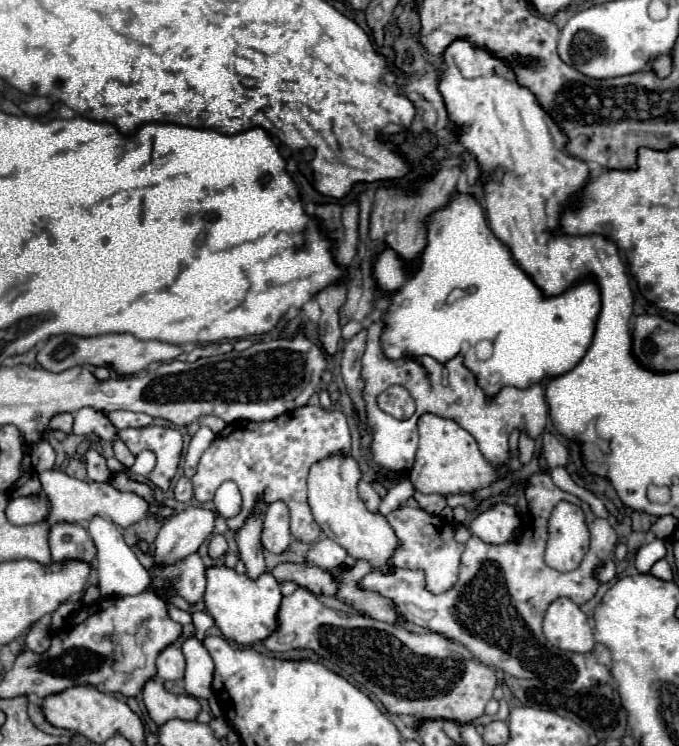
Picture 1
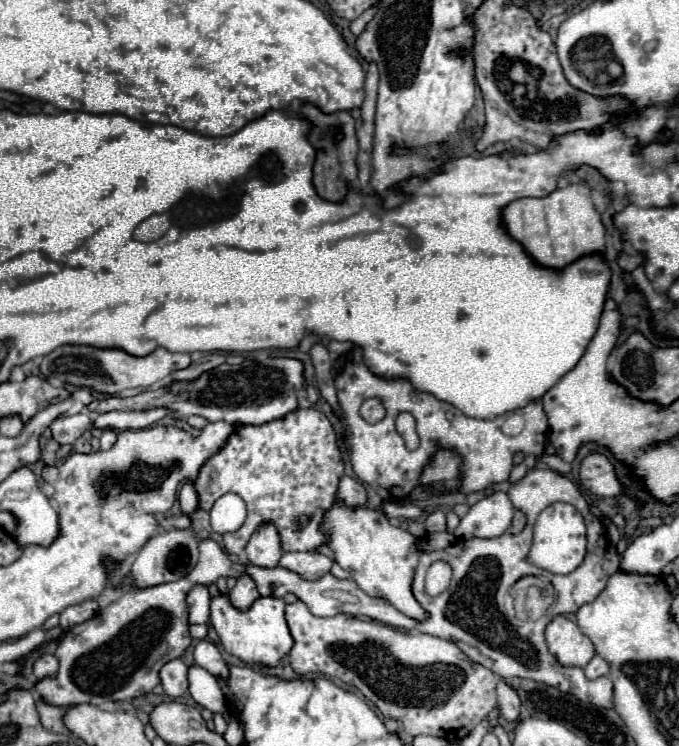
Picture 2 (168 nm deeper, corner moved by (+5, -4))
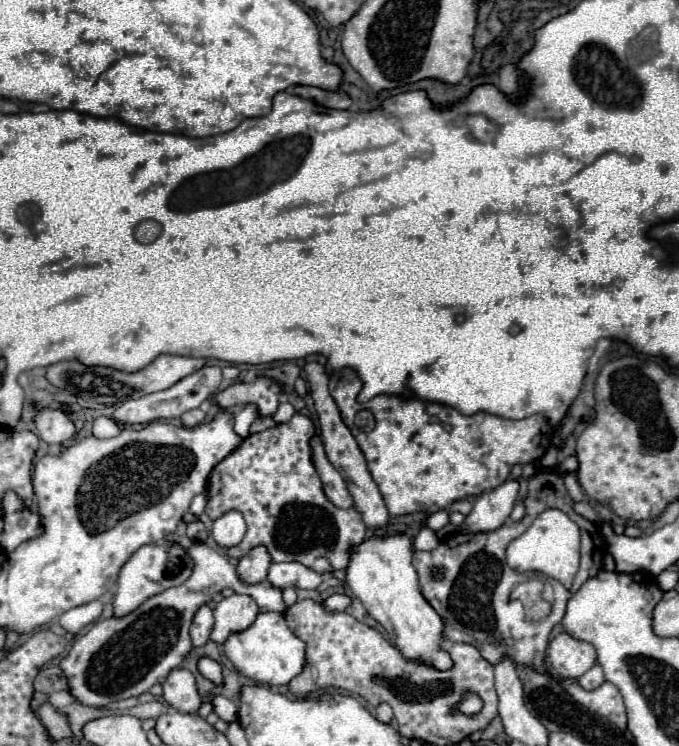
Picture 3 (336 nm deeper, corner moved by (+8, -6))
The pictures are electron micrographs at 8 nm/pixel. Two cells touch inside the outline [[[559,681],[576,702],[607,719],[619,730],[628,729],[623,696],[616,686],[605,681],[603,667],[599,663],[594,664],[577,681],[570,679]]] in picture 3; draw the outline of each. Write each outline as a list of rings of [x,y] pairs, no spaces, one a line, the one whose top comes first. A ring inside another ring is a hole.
[[[599,663],[594,664],[583,676],[578,678],[577,684],[583,688],[583,690],[595,690],[599,686],[603,685],[605,681],[603,667]]]
[[[559,679],[559,681],[576,702],[607,719],[619,730],[628,729],[628,718],[623,696],[621,696],[616,686],[612,686],[610,682],[603,682],[603,685],[595,688],[595,690],[587,691],[583,690],[576,680]]]

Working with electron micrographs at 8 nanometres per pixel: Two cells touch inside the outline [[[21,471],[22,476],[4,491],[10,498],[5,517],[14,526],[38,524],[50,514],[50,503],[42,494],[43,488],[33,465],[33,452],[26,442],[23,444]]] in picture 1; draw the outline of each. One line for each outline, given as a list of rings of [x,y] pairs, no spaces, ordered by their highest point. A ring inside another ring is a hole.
[[[23,444],[23,460],[21,461],[22,476],[14,482],[14,484],[4,491],[8,498],[19,498],[22,496],[40,496],[43,488],[39,482],[39,476],[33,465],[33,452],[28,445]]]
[[[43,494],[11,498],[5,510],[5,517],[14,526],[38,524],[50,514],[49,505]]]

